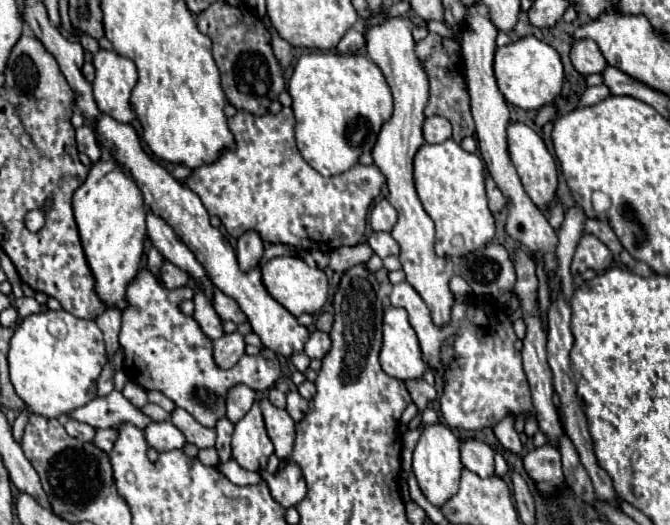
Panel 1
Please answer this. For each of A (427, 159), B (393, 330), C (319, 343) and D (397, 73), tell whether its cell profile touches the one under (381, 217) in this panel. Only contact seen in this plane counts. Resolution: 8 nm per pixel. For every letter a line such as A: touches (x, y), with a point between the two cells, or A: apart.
A: apart
B: apart
C: apart
D: touches (396, 211)

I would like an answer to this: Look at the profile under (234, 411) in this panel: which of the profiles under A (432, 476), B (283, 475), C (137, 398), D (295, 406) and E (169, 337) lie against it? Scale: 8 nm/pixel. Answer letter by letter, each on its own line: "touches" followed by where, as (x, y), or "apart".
A: apart
B: apart
C: apart
D: apart
E: touches (234, 387)

